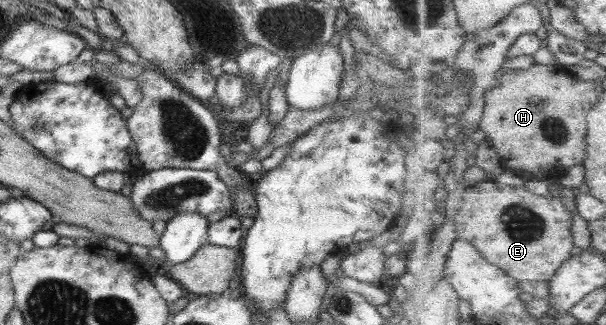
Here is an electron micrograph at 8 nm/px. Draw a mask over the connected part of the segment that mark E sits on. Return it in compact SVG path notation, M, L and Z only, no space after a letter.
M491 179L488 181L483 181L482 183L477 183L474 186L467 186L464 194L463 206L459 209L459 212L454 217L455 225L457 225L456 231L458 239L474 243L474 245L480 250L481 254L489 262L500 266L503 270L506 270L508 275L511 275L513 278L516 278L519 281L550 282L550 280L555 276L555 273L557 273L558 270L562 268L563 263L567 262L571 258L571 252L573 252L573 248L575 248L574 232L572 230L573 218L571 218L572 214L568 206L559 198L559 196L535 194L535 192L527 190L527 188L523 187L523 185L503 185L498 183L496 180Z

